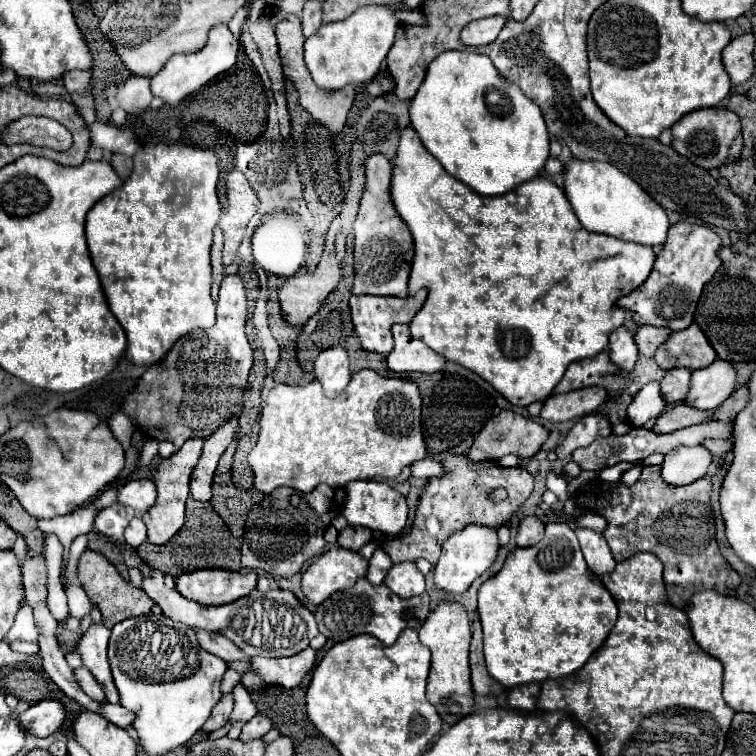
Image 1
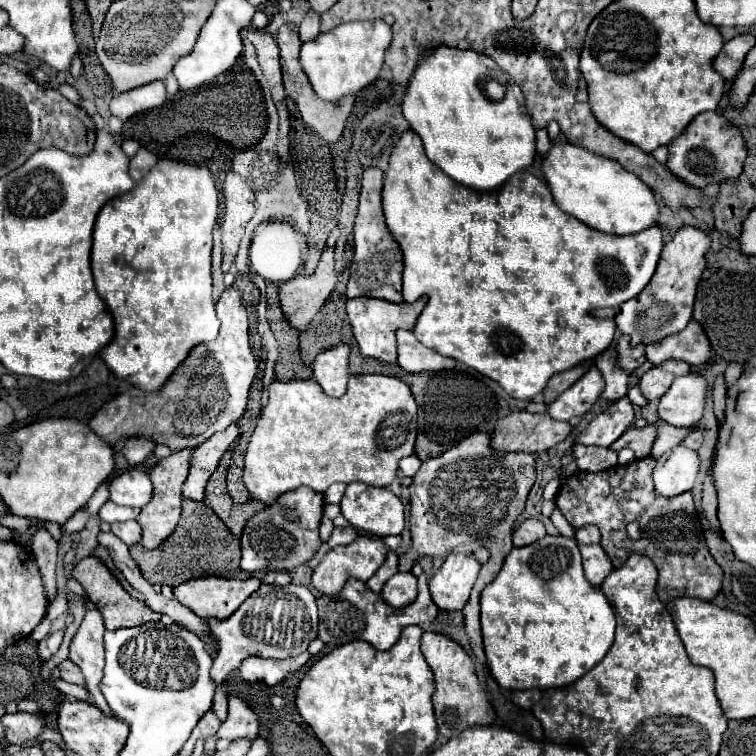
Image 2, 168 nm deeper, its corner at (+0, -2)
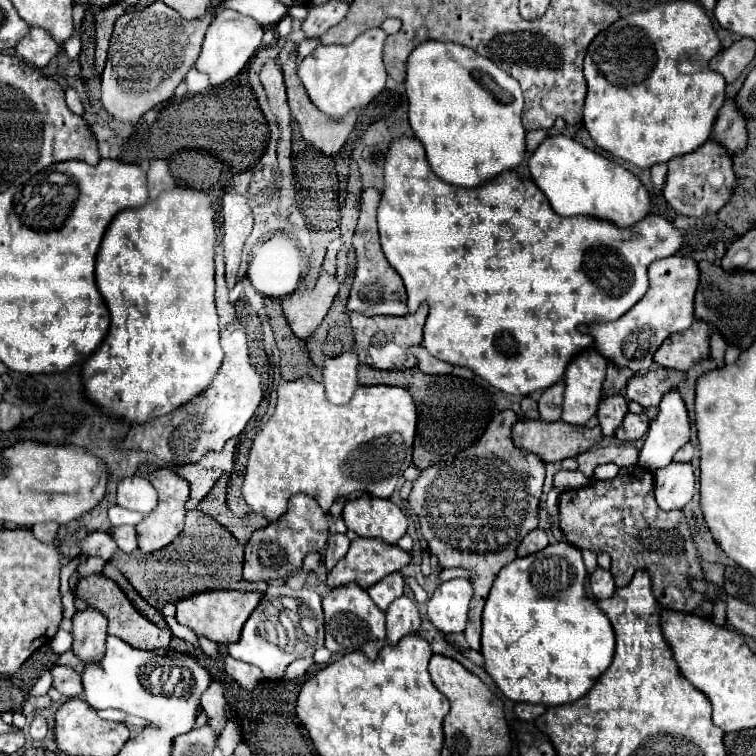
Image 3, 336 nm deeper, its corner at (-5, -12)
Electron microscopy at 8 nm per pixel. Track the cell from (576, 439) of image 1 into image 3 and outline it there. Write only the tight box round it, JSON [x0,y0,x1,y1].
[615,414,649,442]

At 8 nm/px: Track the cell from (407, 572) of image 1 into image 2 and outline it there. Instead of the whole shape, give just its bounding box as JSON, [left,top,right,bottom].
[382,572,416,608]

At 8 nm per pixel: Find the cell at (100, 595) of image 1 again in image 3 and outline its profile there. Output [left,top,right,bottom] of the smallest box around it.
[77,574,171,650]

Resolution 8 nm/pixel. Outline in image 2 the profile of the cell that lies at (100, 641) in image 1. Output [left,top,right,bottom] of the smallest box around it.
[70,610,112,715]

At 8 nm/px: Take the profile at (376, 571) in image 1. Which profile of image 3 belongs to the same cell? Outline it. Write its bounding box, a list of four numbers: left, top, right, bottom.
[367,572,405,610]

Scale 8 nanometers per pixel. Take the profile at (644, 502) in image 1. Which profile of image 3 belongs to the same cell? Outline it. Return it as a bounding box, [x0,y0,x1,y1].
[559,466,707,612]

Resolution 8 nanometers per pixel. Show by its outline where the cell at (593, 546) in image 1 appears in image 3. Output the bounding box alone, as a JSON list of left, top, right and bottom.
[591,566,615,600]

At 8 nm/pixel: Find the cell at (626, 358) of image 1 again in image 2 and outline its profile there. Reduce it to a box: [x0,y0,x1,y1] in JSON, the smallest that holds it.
[596,354,628,402]

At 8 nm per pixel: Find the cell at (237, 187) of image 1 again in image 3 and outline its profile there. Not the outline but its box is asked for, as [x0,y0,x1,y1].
[223,192,253,268]

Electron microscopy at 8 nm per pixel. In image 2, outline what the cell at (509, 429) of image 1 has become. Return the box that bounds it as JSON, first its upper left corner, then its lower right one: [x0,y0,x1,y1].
[492,410,572,452]

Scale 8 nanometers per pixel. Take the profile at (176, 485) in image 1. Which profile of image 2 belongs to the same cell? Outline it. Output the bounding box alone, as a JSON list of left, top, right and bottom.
[136,448,192,548]

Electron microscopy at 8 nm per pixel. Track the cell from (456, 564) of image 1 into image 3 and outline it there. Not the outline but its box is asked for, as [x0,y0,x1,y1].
[427,578,473,634]

